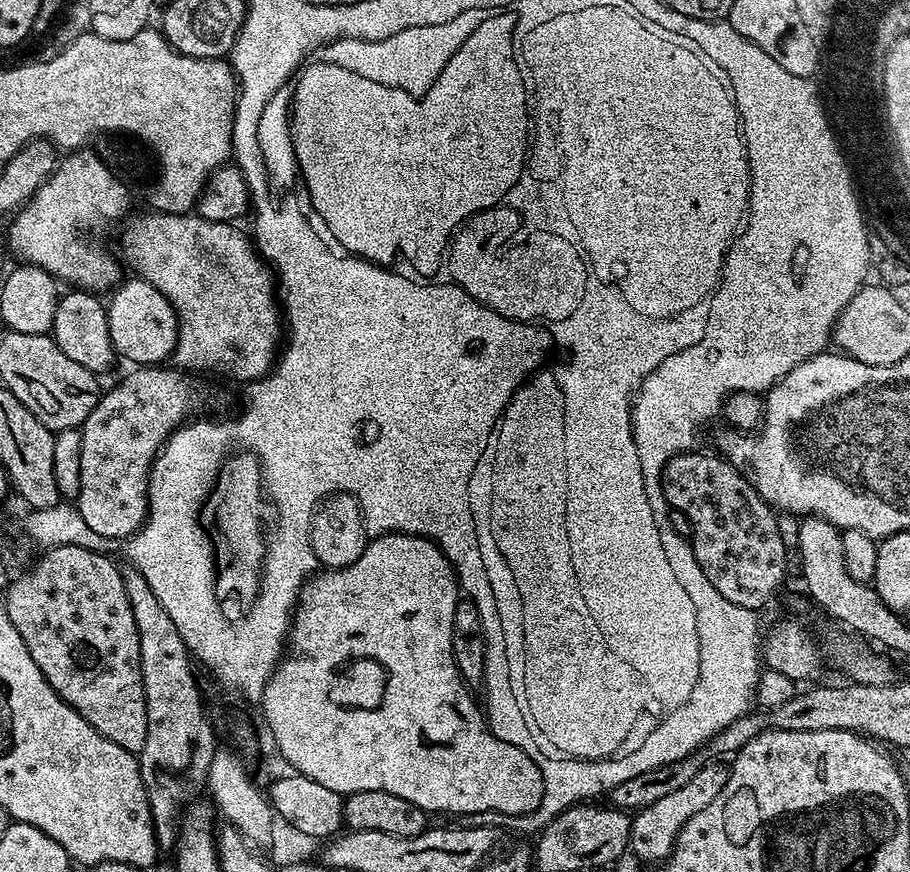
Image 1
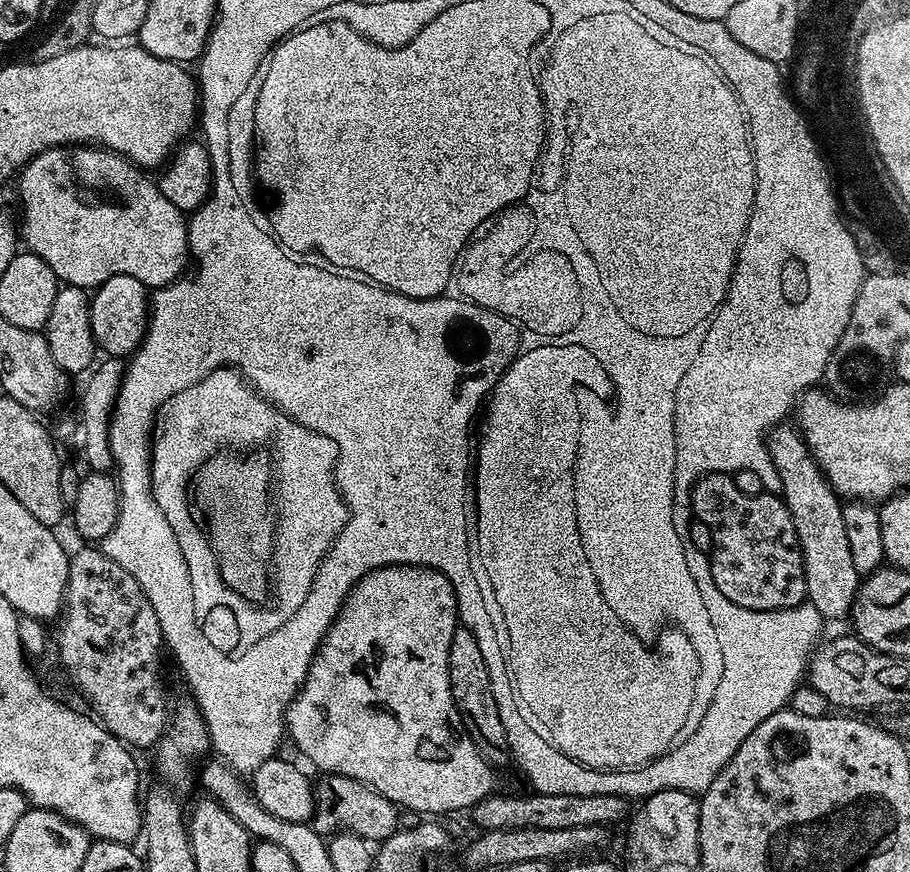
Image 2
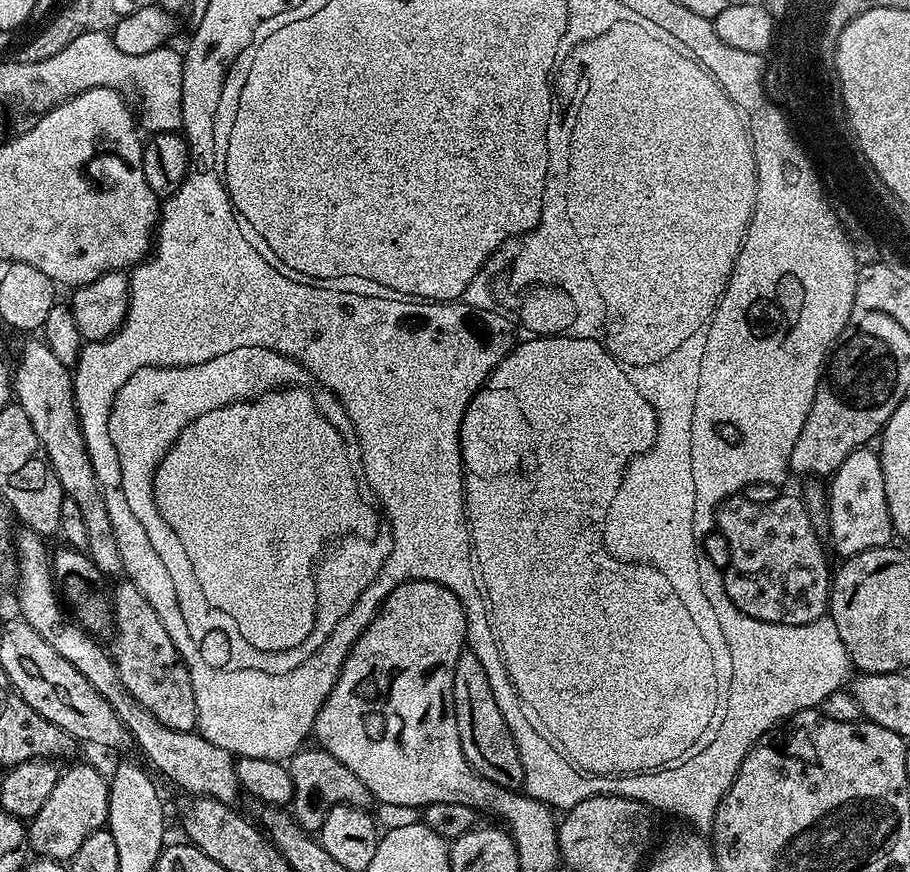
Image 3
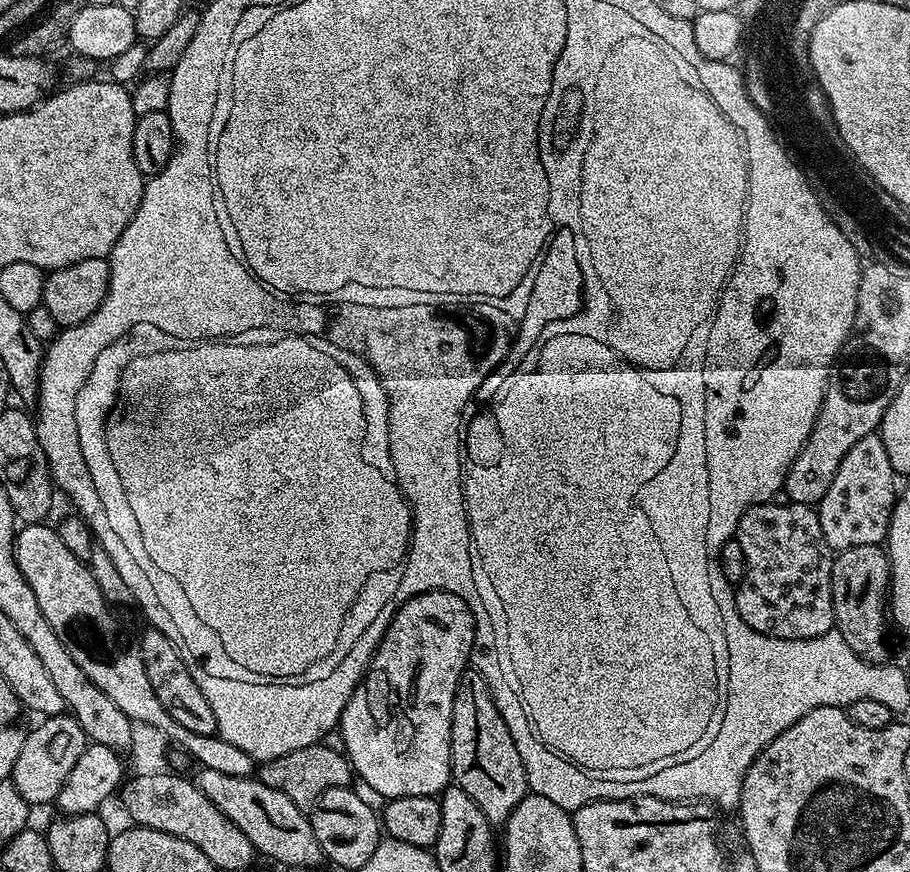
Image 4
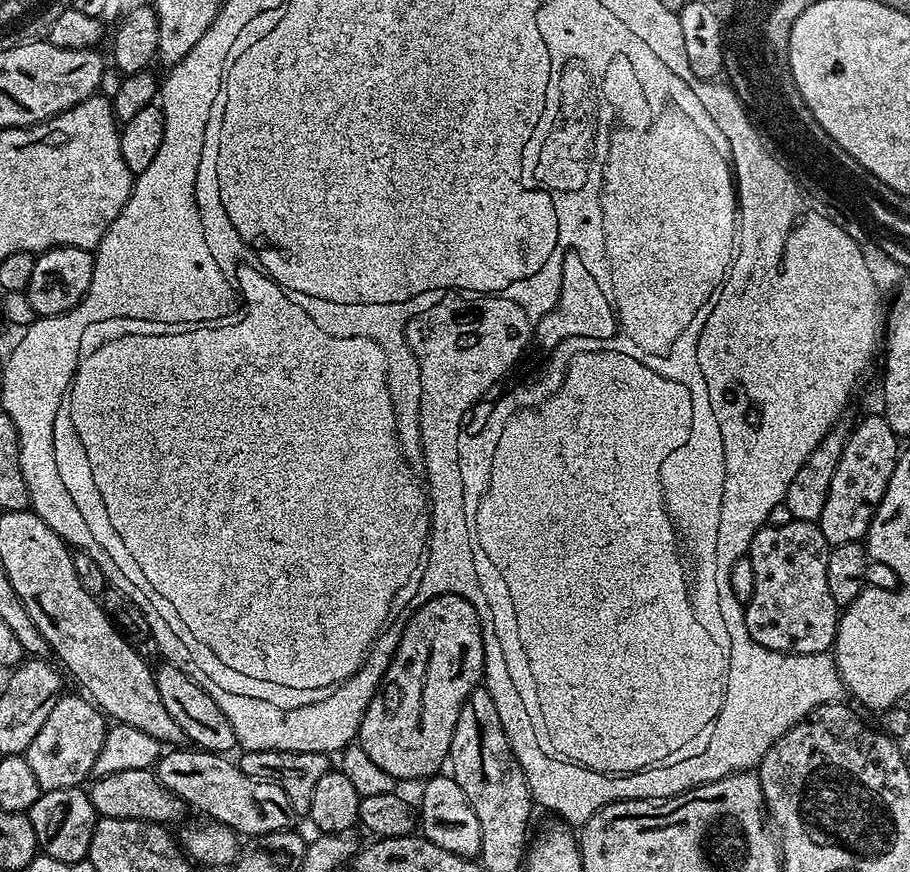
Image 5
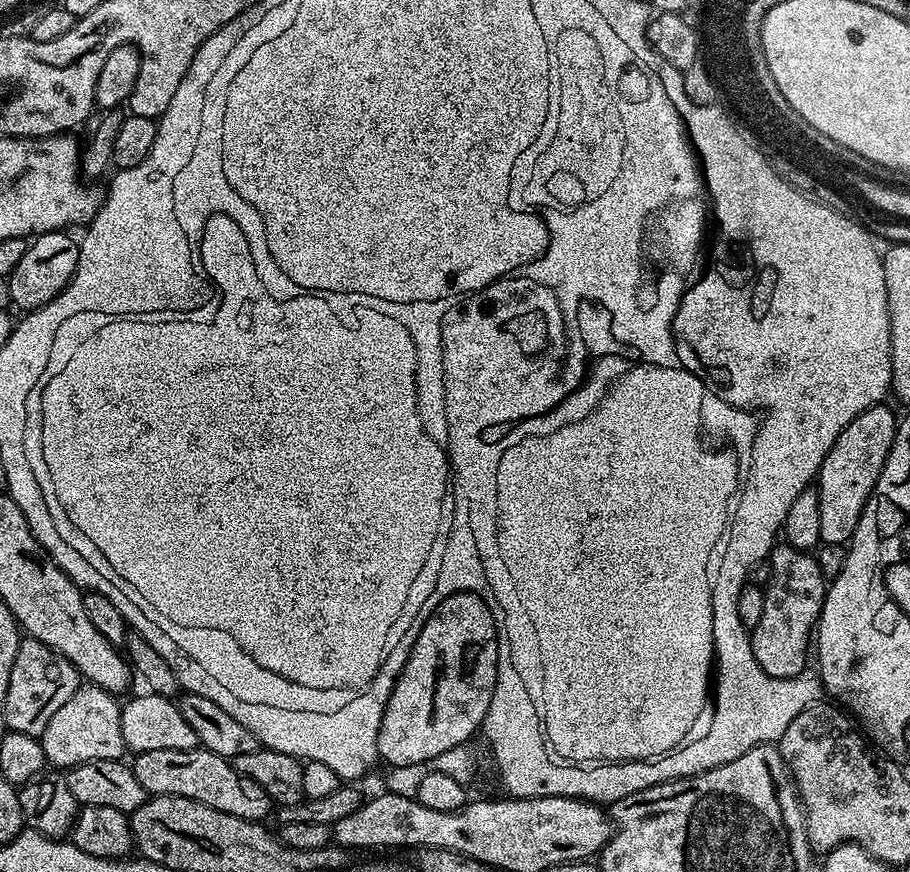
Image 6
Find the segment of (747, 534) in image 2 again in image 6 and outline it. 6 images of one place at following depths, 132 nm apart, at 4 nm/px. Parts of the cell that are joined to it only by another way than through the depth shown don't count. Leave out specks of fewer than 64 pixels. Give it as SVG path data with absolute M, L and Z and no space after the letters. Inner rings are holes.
M780 542L773 547L767 561L768 585L763 585L765 605L762 606L762 619L758 626L750 630L750 639L754 658L758 658L758 666L766 670L774 678L794 678L805 671L807 660L810 660L810 645L814 640L816 625L820 623L820 611L824 605L826 577L818 566L815 555L811 551L803 552L792 548L787 542Z

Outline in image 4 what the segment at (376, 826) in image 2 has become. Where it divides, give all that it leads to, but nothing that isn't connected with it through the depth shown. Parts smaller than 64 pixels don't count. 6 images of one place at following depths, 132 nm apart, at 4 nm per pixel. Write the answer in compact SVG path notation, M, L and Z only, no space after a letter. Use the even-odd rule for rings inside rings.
M321 742L263 761L258 768L258 779L266 786L286 794L294 806L308 810L322 794L326 794L326 790L349 787L353 783L351 780L354 780L354 773L348 757L339 747L331 748L328 742Z

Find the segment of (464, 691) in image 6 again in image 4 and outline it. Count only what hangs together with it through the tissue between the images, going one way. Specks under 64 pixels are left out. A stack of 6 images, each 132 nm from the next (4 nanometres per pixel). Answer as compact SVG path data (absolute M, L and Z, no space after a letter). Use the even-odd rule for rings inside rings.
M423 592L404 601L392 616L372 662L350 702L340 715L338 733L342 751L360 776L383 798L393 796L439 797L452 780L452 711L458 678L469 667L477 647L478 629L472 606L449 592Z

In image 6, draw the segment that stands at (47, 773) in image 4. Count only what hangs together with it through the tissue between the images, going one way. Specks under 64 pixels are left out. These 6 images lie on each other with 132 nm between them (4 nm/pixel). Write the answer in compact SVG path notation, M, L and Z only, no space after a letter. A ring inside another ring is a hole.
M85 683L46 722L46 730L38 739L45 761L61 770L77 768L82 762L120 760L126 749L122 738L121 701L97 684Z

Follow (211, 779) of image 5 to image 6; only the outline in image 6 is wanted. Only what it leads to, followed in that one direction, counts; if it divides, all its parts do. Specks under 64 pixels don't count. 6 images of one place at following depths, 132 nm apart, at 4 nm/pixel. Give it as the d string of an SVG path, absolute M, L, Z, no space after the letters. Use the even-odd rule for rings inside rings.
M202 747L190 750L150 750L137 752L130 767L134 778L144 788L145 793L152 796L181 796L194 798L194 802L202 802L206 806L214 806L214 810L222 810L226 814L234 814L238 818L263 821L264 815L271 813L274 801L254 778L246 778L234 770L231 759L214 754Z

